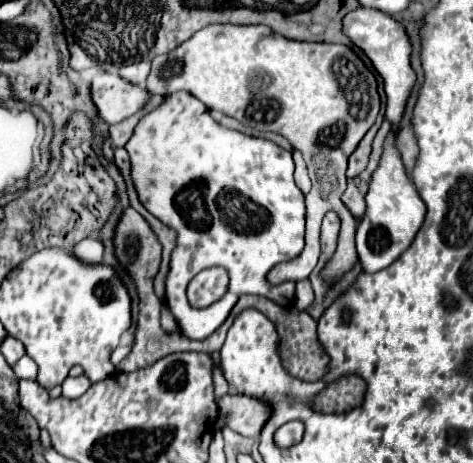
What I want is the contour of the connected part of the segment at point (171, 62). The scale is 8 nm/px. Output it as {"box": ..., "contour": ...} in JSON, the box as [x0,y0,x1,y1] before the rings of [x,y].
{"box":[145,24,381,310],"contour":[[[211,24],[173,52],[165,54],[163,64],[161,56],[155,56],[145,88],[151,94],[187,90],[211,110],[219,110],[251,128],[285,136],[291,146],[303,154],[313,182],[311,192],[305,196],[305,246],[299,258],[277,264],[277,268],[267,274],[271,284],[281,284],[285,280],[297,282],[294,300],[297,310],[307,310],[315,300],[310,281],[305,278],[309,278],[318,263],[321,220],[329,210],[339,214],[341,232],[337,252],[323,268],[321,278],[333,286],[355,266],[357,254],[353,234],[357,222],[341,202],[341,194],[347,186],[347,158],[375,122],[381,102],[375,76],[351,48],[341,44],[287,40],[271,34],[265,26]]]}

